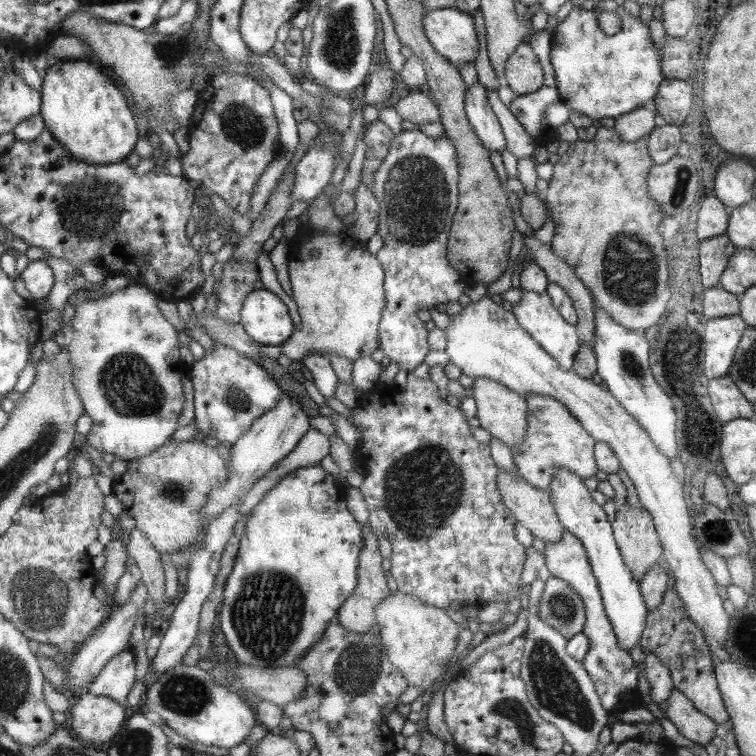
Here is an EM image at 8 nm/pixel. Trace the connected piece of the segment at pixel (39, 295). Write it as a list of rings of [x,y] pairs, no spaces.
[[[46,259],[31,261],[21,276],[33,298],[38,300],[47,299],[57,283],[55,270]]]

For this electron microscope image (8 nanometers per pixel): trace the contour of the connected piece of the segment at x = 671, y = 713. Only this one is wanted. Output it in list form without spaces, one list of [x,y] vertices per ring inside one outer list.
[[[674,688],[667,704],[666,714],[684,738],[706,746],[716,736],[717,723],[709,715],[702,714],[681,690]]]

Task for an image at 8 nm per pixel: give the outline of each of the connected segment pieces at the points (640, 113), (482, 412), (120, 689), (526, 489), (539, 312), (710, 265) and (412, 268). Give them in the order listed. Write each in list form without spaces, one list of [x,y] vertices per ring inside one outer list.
[[[642,107],[632,113],[623,114],[615,118],[614,130],[623,140],[636,142],[647,138],[656,127],[654,123],[656,112],[651,108]]]
[[[488,378],[474,379],[474,398],[477,406],[477,418],[480,427],[492,435],[494,438],[507,444],[512,452],[517,449],[526,438],[526,431],[529,429],[529,409],[525,396],[517,391],[509,390],[502,386],[500,382],[488,380]]]
[[[129,650],[112,657],[101,673],[88,686],[86,691],[95,695],[113,698],[116,702],[125,704],[128,692],[136,682],[136,660]]]
[[[514,467],[510,472],[499,468],[496,475],[496,485],[500,490],[500,495],[502,495],[502,501],[508,506],[508,510],[512,512],[519,523],[530,530],[536,540],[556,542],[562,538],[565,528],[556,512],[554,512],[554,506],[552,506],[547,490],[536,488],[526,482],[517,467]]]
[[[522,291],[519,303],[513,305],[513,313],[517,317],[517,321],[532,335],[537,342],[541,344],[541,348],[552,355],[562,368],[570,371],[574,366],[574,358],[576,358],[576,350],[580,348],[580,339],[576,334],[576,328],[570,323],[553,305],[552,296],[546,291]]]
[[[729,235],[704,239],[699,244],[699,264],[702,284],[706,289],[719,287],[722,273],[728,268],[729,258],[737,246],[730,242]]]
[[[415,127],[412,130],[403,130],[400,134],[396,134],[394,140],[390,142],[390,152],[382,163],[381,168],[373,174],[373,177],[376,184],[372,192],[375,194],[380,206],[377,233],[384,238],[384,244],[377,253],[378,261],[385,269],[385,293],[388,299],[388,304],[382,313],[381,346],[379,348],[382,349],[386,358],[398,363],[400,369],[406,369],[410,372],[416,369],[418,364],[423,364],[424,358],[428,354],[429,340],[426,340],[426,338],[429,338],[428,330],[424,330],[424,324],[416,318],[416,310],[430,310],[430,308],[434,308],[440,303],[446,304],[448,301],[458,301],[458,298],[465,293],[464,288],[466,288],[466,284],[464,284],[464,280],[460,282],[460,274],[458,274],[458,270],[452,265],[448,257],[449,234],[452,232],[453,217],[456,216],[460,198],[460,161],[457,159],[457,148],[446,133],[443,133],[439,138],[433,138],[424,134],[419,127]]]

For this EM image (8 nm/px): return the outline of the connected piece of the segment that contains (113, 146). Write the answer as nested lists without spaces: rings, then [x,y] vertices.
[[[58,60],[47,68],[43,88],[43,118],[46,128],[70,150],[70,154],[78,160],[90,164],[110,164],[120,162],[130,154],[134,144],[138,142],[138,128],[132,110],[122,94],[122,90],[98,68],[98,64],[86,61]]]

